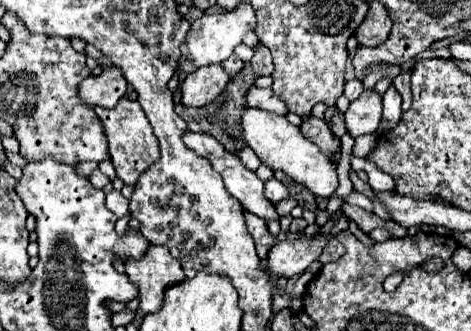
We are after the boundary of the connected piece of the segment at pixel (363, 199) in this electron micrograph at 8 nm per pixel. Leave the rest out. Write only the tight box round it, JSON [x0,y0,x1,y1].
[343,190,373,213]

